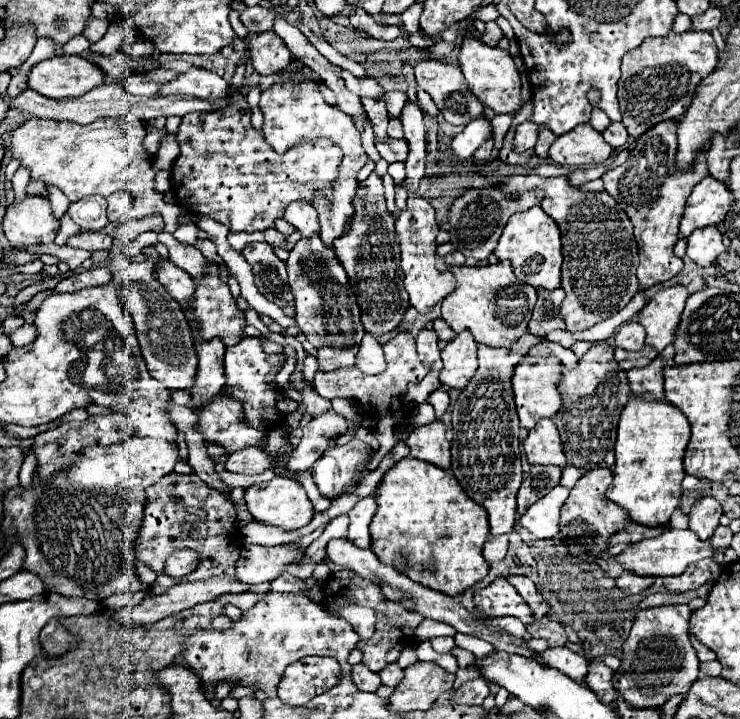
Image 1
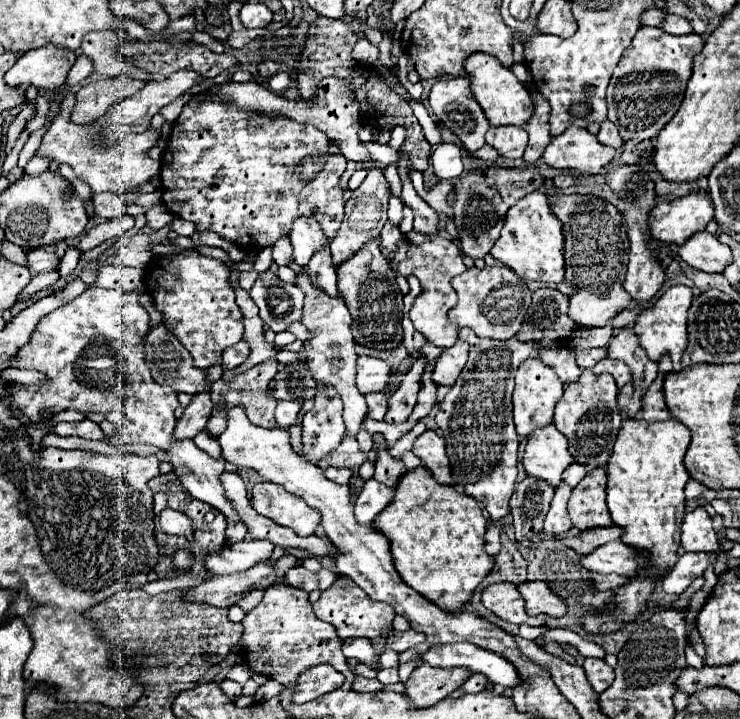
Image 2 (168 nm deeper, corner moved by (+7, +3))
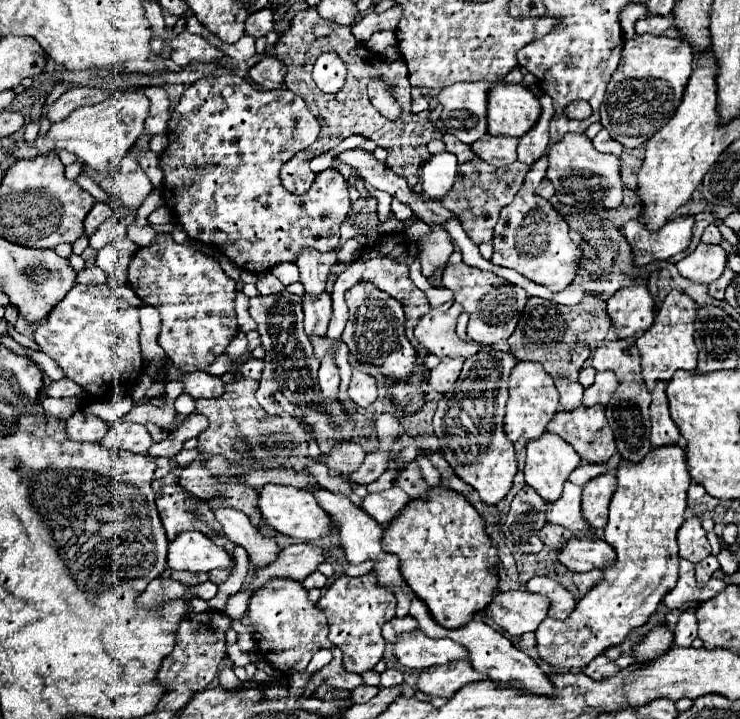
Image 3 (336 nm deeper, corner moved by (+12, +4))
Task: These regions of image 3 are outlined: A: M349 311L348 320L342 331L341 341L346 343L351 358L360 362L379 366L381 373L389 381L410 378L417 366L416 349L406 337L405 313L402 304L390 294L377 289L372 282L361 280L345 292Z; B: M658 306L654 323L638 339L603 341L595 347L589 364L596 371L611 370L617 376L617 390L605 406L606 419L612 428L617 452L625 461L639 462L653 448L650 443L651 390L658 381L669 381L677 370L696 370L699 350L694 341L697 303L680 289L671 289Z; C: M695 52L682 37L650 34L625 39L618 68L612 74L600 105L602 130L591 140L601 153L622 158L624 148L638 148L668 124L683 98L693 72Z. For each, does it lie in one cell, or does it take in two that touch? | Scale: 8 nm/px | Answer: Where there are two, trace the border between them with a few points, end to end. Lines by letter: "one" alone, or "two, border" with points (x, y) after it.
A: one
B: two, border (635, 341), (634, 344), (640, 358), (641, 377), (644, 385), (650, 391)
C: two, border (602, 127), (612, 138), (624, 147)

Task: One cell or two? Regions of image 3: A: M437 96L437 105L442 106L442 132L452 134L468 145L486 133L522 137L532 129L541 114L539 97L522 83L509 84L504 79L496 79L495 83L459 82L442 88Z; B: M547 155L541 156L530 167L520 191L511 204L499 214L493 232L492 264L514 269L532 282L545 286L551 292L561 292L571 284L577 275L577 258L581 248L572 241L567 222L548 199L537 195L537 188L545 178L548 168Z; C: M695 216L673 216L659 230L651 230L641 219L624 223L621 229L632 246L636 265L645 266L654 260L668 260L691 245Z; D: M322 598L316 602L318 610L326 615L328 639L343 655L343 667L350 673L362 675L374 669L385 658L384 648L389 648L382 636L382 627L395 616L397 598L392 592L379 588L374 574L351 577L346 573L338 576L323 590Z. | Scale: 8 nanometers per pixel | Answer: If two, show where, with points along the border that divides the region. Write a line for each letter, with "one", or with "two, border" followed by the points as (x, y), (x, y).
A: two, border (491, 83), (486, 93), (487, 132)
B: one
C: one
D: one

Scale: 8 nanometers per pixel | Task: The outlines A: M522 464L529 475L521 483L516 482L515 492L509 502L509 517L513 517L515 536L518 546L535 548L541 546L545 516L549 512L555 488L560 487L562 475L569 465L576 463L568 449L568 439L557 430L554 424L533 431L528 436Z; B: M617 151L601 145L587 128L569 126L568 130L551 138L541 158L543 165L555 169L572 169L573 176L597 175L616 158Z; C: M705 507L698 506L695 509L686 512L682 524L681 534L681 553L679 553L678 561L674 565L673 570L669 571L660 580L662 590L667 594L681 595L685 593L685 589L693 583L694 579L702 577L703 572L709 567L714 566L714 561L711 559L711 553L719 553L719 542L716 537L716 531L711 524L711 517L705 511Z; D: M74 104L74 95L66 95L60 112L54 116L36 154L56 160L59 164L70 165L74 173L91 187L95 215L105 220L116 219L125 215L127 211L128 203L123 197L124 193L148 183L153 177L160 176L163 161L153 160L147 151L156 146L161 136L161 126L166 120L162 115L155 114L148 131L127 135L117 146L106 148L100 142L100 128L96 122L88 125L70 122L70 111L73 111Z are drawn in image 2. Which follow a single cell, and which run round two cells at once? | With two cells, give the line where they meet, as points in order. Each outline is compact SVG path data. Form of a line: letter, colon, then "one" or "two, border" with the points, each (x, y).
A: two, border (529, 476), (540, 478), (554, 489)
B: one
C: two, border (681, 551), (701, 551), (710, 555)
D: two, border (92, 194), (109, 191), (115, 192), (122, 197)

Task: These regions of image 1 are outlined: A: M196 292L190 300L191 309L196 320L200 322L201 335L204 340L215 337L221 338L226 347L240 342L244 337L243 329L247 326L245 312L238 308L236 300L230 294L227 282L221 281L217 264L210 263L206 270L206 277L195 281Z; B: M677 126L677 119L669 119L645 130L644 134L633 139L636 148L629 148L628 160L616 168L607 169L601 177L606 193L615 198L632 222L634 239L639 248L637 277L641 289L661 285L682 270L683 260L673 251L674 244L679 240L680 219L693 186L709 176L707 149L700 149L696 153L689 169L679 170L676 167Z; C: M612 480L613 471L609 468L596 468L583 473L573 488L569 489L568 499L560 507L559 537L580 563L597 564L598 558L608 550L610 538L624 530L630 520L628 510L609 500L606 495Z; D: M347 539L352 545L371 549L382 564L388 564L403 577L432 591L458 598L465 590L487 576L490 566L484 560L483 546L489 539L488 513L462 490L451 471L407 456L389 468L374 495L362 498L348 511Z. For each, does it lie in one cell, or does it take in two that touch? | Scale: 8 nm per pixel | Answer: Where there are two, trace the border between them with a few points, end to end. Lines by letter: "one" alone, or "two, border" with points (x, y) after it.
A: one
B: one
C: one
D: two, border (374, 494), (376, 509), (368, 524), (371, 548)

